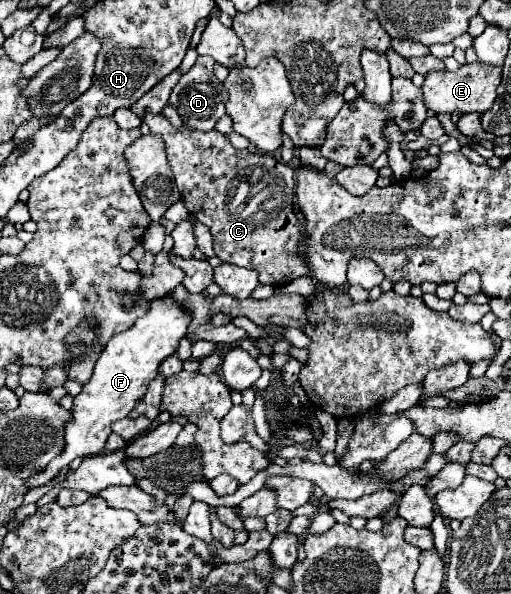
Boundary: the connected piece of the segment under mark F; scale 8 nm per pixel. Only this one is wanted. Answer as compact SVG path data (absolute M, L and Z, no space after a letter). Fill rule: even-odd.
M166 295L164 299L154 299L150 303L150 311L138 319L130 329L126 329L124 333L114 335L100 359L94 365L94 373L92 379L88 381L88 385L82 387L82 391L74 397L74 405L72 405L72 419L64 425L64 449L58 457L54 457L44 471L32 475L32 479L28 479L26 487L28 489L36 489L42 485L50 485L54 487L58 483L58 475L64 467L68 467L76 457L90 457L96 453L104 451L106 439L112 433L110 425L116 419L124 419L136 405L136 401L140 401L148 389L148 383L156 377L158 373L158 365L170 357L172 353L176 353L178 349L178 341L186 335L186 327L190 323L188 315L184 315L186 311L180 309L178 303L174 303L170 299L170 295Z

